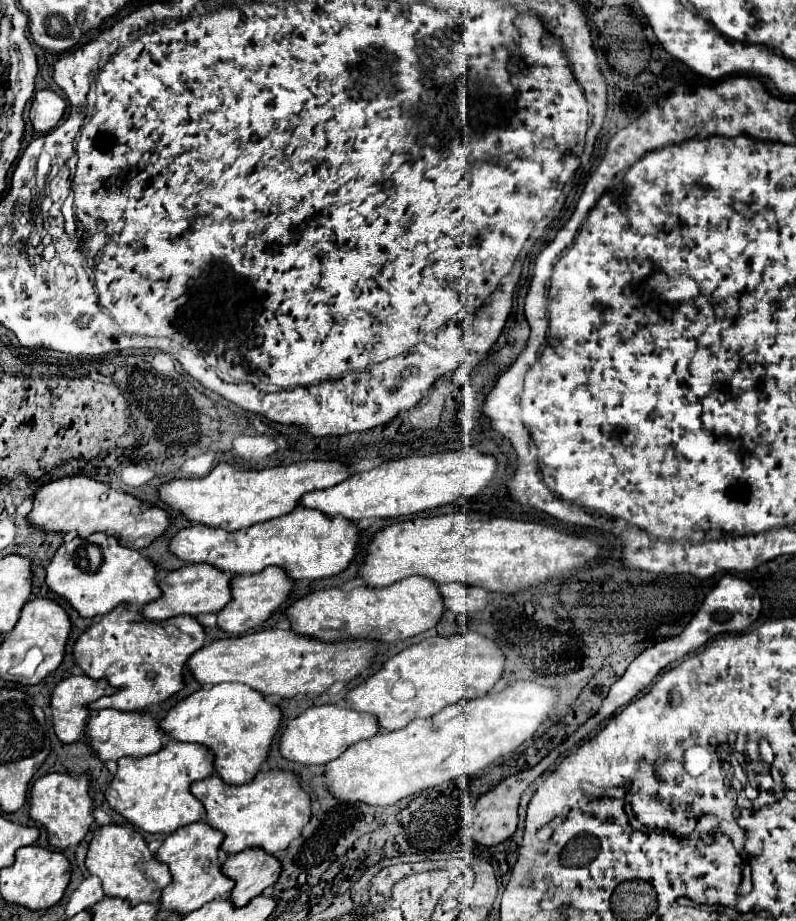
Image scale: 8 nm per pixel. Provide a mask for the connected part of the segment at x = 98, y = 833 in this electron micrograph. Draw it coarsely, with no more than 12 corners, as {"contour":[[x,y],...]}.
{"contour":[[129,825],[93,831],[85,867],[109,897],[157,903],[167,865]]}

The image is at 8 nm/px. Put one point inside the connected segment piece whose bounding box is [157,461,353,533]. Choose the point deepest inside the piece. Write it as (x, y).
(228, 498)

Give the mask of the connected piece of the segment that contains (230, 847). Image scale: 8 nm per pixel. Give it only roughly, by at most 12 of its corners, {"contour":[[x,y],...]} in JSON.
{"contour":[[263,771],[215,775],[189,791],[227,855],[275,855],[311,819],[299,777]]}

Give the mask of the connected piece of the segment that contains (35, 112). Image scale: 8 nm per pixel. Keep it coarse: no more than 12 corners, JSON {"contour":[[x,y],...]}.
{"contour":[[49,89],[37,91],[29,119],[37,133],[57,127],[65,101]]}

